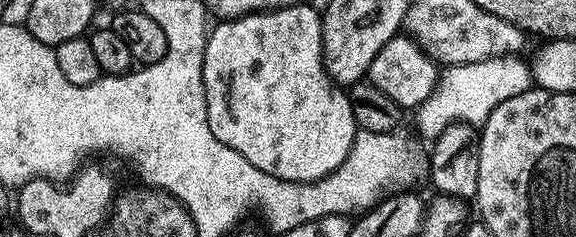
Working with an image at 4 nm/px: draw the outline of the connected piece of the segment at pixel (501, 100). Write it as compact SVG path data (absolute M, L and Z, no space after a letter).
M502 56L486 58L473 64L446 67L438 75L431 95L414 111L415 126L419 129L420 136L428 140L437 139L453 121L482 127L497 104L505 104L505 100L532 89L531 69L521 59L519 56Z

